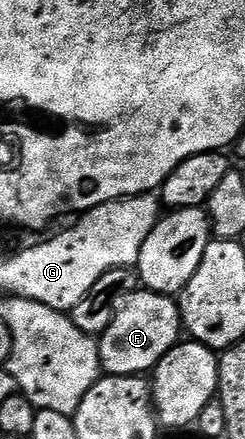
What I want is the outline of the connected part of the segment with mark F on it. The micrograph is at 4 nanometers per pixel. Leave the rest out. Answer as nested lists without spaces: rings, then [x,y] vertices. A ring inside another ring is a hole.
[[[138,289],[118,306],[111,325],[99,337],[101,369],[105,375],[139,375],[152,372],[159,360],[183,335],[181,309],[172,295]]]

